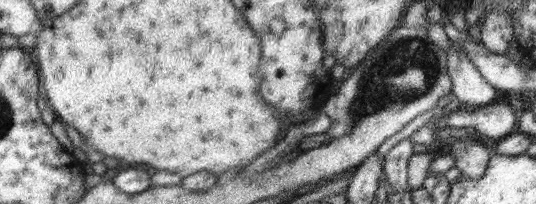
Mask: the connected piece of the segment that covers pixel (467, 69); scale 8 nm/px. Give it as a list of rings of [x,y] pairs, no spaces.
[[[451,42],[447,65],[452,77],[451,95],[458,108],[473,109],[495,102],[497,90],[479,73],[473,61],[459,51],[459,43]]]

